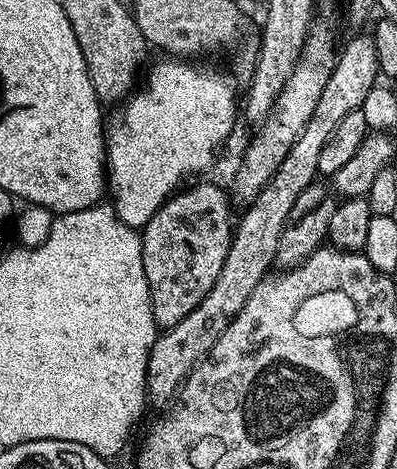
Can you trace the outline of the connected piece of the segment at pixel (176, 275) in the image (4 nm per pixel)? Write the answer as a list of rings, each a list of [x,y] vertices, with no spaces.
[[[216,185],[187,189],[169,197],[140,233],[142,267],[150,287],[154,323],[160,331],[182,323],[206,299],[214,287],[214,279],[218,279],[218,271],[222,271],[222,263],[226,263],[226,251],[230,251],[232,242],[234,213],[232,217],[229,194]]]

